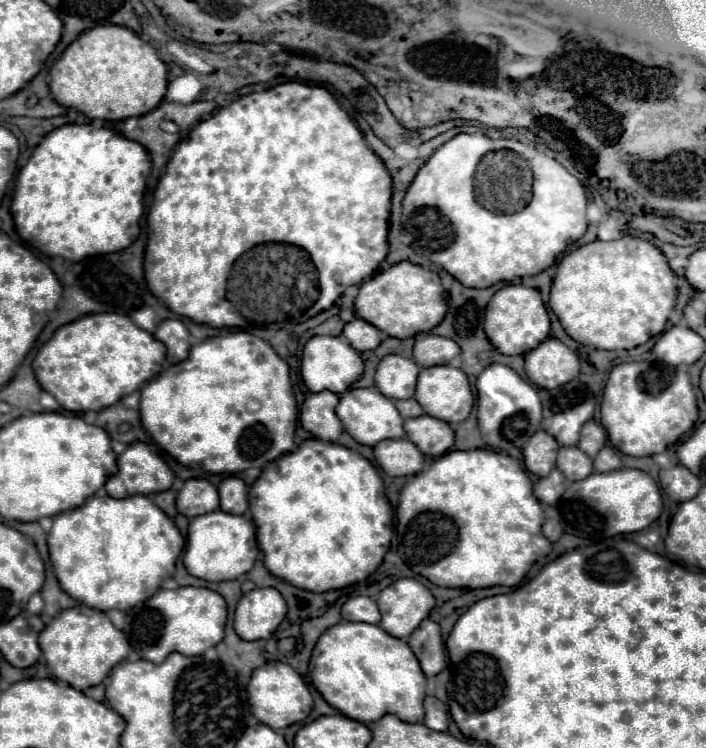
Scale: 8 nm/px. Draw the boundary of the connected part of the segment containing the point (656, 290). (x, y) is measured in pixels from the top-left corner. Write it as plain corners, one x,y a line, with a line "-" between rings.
622,236
614,242
594,240
566,254
558,264
558,274
550,290
550,308
558,316
564,330
580,344
602,350
630,350
644,344
650,336
666,328
668,314
676,302
676,274
670,270
664,254
648,240

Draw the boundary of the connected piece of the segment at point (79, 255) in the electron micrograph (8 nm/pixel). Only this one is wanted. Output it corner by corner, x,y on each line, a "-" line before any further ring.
64,124
52,132
48,132
44,136
44,140
36,146
32,158
28,160
28,164
20,170
18,174
18,180
16,180
15,192
12,200
10,212
12,218
14,218
14,224
16,224
16,232
20,234
20,238
36,248
38,252
46,254
46,256
62,256
70,262
80,262
88,256
96,256
96,254
110,254
110,252
118,252
118,250
124,250
128,248
140,234
140,228
138,228
138,220
142,216
142,196
144,196
144,188
146,188
146,178
150,174
150,156
148,152
144,150
142,144
138,142
132,142
120,134
116,134
114,130
110,128
92,128
90,124

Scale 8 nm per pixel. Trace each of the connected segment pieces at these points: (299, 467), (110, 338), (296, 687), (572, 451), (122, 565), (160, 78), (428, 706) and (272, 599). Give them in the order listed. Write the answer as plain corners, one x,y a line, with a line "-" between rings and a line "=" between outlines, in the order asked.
316,438
304,440
296,452
288,452
268,463
252,484
248,500
266,568
274,576
308,592
338,590
366,580
382,564
395,532
392,506
372,462
346,446
=
116,312
87,314
70,324
60,326
38,352
38,356
32,362
32,368
36,372
40,386
46,392
50,392
60,402
62,408
70,412
88,412
88,410
98,412
116,404
124,396
140,390
144,382
158,376
162,370
164,354
166,354
166,346
154,340
154,336
148,334
146,330
136,328
130,322
128,315
=
266,662
264,666
252,672
252,680
248,684
248,700
252,706
252,714
266,726
280,730
302,722
308,718
312,710
312,696
300,674
282,662
=
578,446
570,448
560,448
558,452
558,468
564,472
564,476
574,482
574,480
584,480
594,472
592,458
588,458
=
92,496
82,506
54,516
54,526
48,532
48,550
54,566
54,574
62,590
74,600
96,610
130,610
142,600
148,600
158,592
164,578
174,576
176,558
184,548
184,538
176,524
148,498
128,496
122,500
110,496
=
98,26
82,32
50,68
50,92
62,106
76,108
90,118
100,120
124,120
130,116
142,116
154,110
164,98
168,88
168,68
158,58
156,50
140,40
130,28
124,26
=
426,696
424,700
424,710
426,710
426,718
424,724
432,730
440,730
446,732
448,730
448,706
444,702
440,702
434,696
=
254,588
252,592
244,594
234,612
234,630
242,640
260,640
270,638
280,622
286,616
286,602
276,588

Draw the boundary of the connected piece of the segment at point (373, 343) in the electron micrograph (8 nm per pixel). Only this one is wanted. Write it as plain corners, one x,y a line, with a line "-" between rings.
354,318
352,322
348,322
344,326
342,336
350,342
350,346
358,352
364,350
374,350
380,342
382,342
382,332
378,328
374,328
372,324
368,324
362,318

